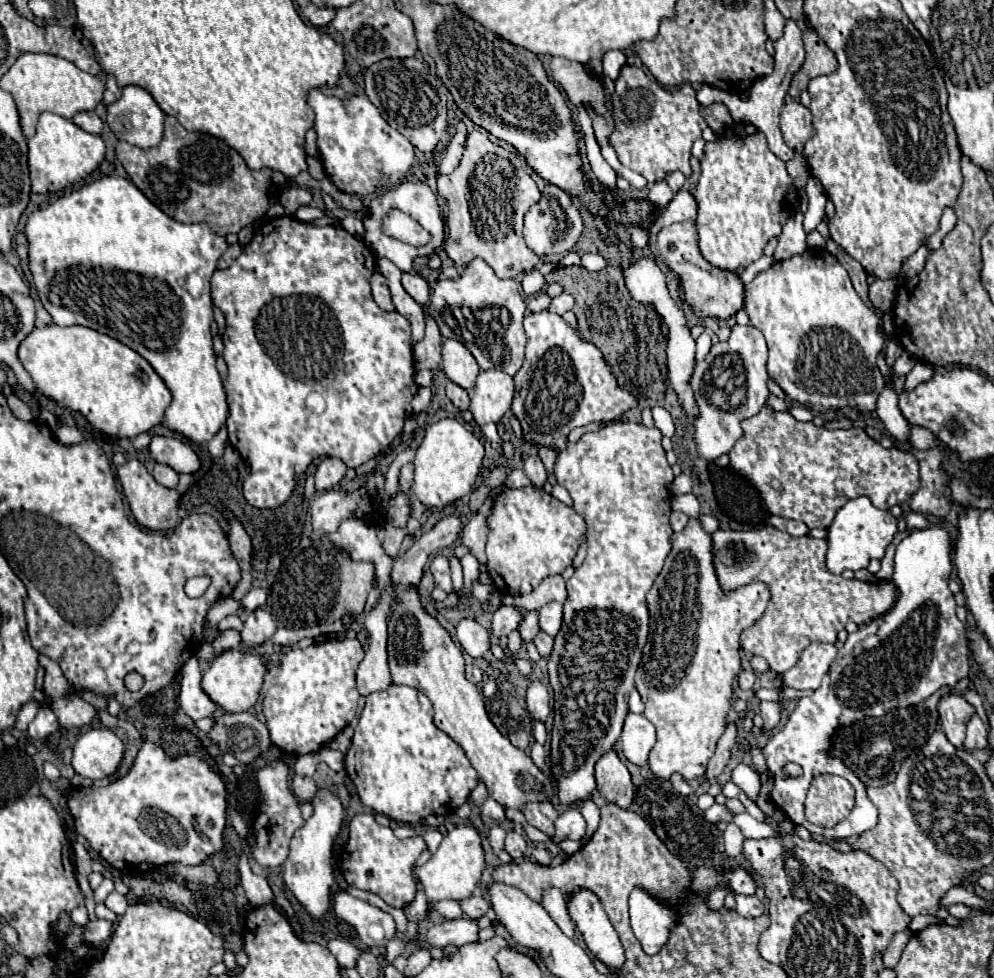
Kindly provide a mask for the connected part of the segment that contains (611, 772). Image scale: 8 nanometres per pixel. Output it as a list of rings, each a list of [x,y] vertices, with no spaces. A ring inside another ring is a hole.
[[[608,751],[596,763],[596,781],[598,791],[608,803],[616,803],[626,809],[634,799],[634,785],[626,765],[618,759],[616,751]]]

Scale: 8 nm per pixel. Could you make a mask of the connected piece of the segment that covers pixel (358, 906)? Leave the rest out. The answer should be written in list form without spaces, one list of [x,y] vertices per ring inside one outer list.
[[[346,891],[334,895],[334,913],[352,925],[368,947],[386,945],[396,935],[396,923],[392,915],[352,897]]]

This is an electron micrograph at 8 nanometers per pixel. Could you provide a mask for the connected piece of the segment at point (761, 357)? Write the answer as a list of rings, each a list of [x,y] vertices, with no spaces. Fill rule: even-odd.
[[[734,325],[726,343],[712,345],[702,363],[694,367],[690,387],[698,403],[698,417],[692,421],[696,451],[702,459],[714,461],[728,453],[742,435],[740,421],[756,415],[768,399],[768,349],[764,335],[750,325]]]

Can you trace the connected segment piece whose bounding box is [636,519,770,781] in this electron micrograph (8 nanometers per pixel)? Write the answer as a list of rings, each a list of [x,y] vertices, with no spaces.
[[[690,519],[680,533],[674,533],[672,551],[646,595],[650,611],[650,639],[642,653],[642,663],[636,673],[636,689],[640,691],[646,709],[644,715],[656,725],[658,741],[650,751],[650,769],[662,779],[670,779],[674,773],[686,781],[696,781],[706,773],[708,759],[712,757],[720,735],[724,733],[726,715],[732,707],[732,683],[740,673],[740,631],[750,627],[768,605],[770,593],[764,583],[752,583],[732,593],[720,591],[714,563],[712,563],[712,539],[700,527],[698,519]]]

